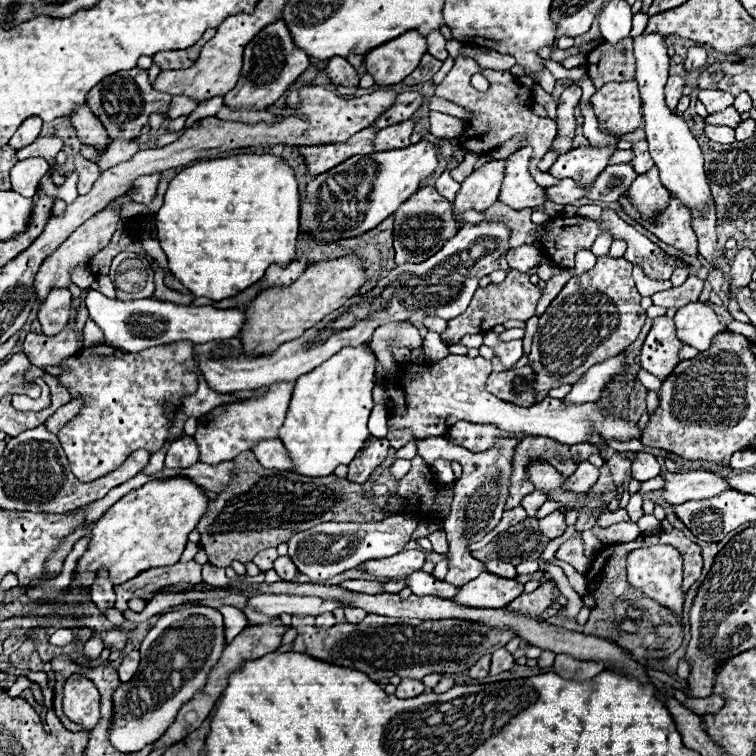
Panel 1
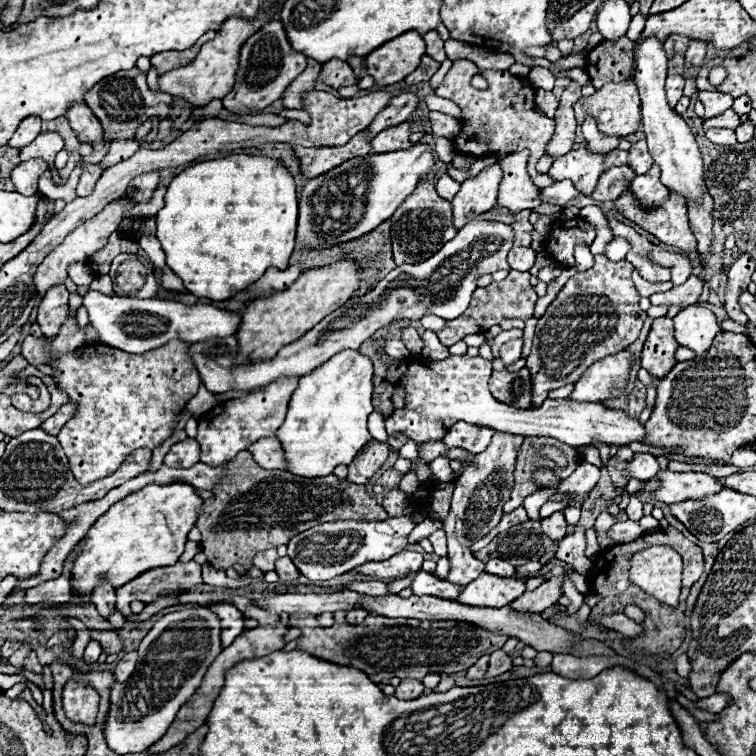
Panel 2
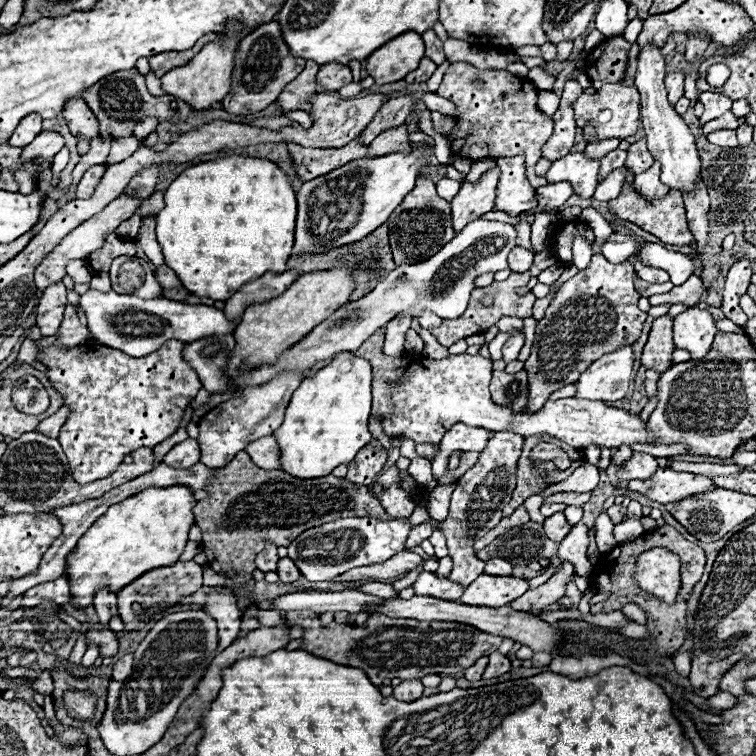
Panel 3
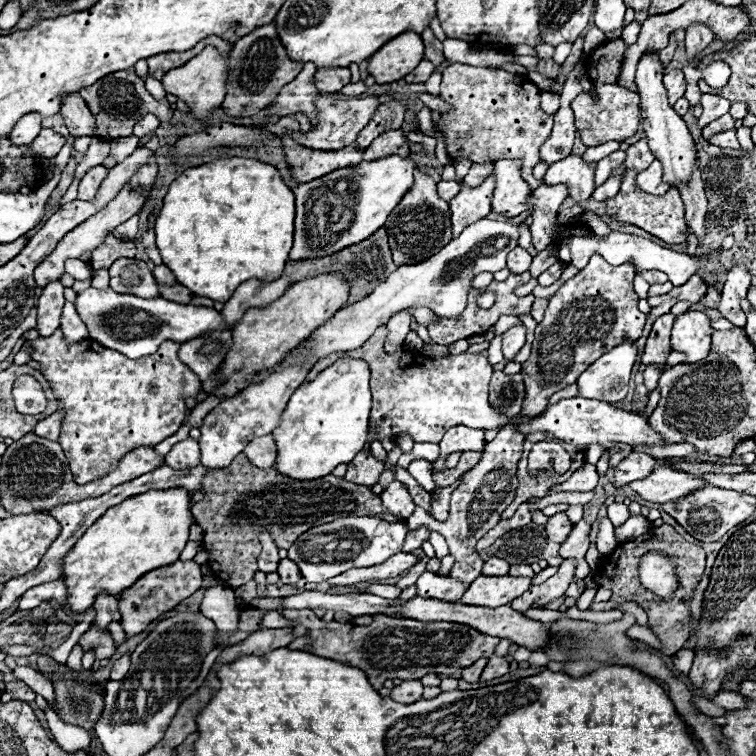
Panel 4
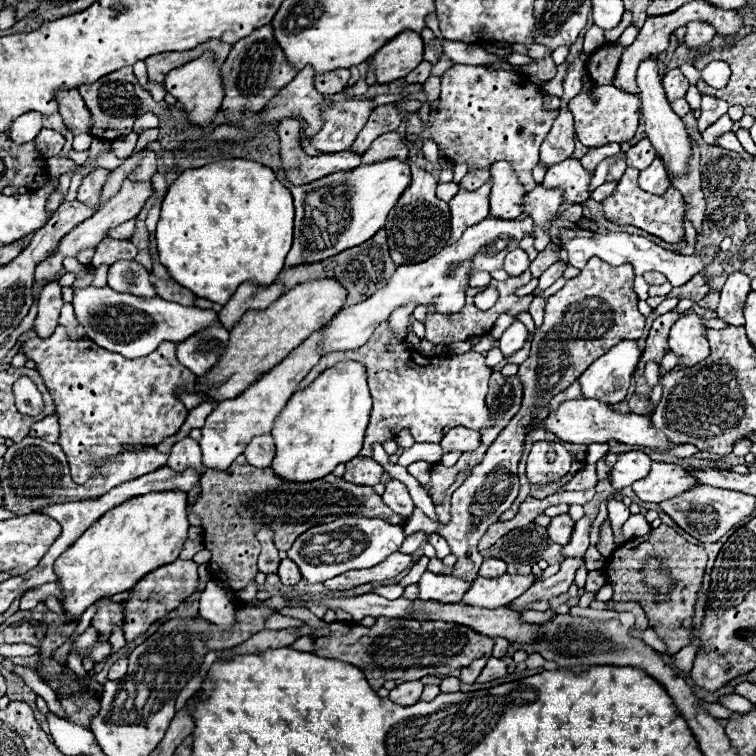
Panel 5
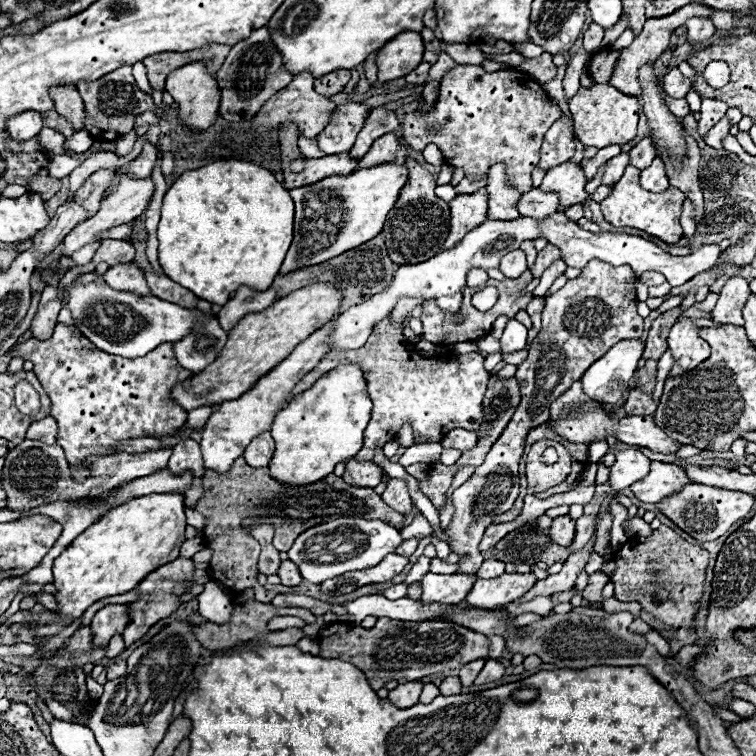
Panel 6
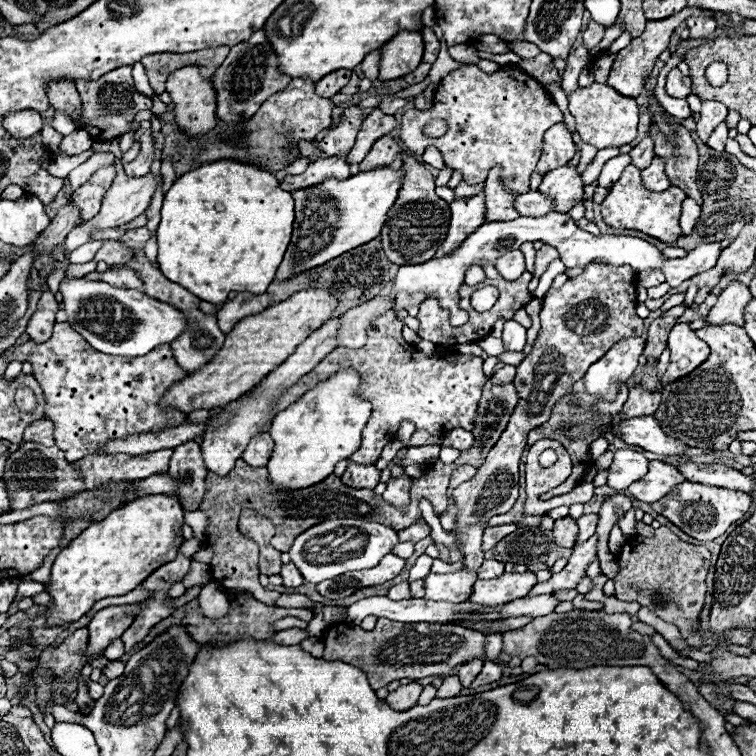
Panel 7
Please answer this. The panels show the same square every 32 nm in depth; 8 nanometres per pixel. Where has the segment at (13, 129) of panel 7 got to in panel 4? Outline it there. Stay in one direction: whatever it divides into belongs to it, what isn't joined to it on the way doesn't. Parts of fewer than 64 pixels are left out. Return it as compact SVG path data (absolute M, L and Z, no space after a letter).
M26 114L26 118L20 118L10 134L10 142L16 146L30 144L42 130L42 116L40 114Z

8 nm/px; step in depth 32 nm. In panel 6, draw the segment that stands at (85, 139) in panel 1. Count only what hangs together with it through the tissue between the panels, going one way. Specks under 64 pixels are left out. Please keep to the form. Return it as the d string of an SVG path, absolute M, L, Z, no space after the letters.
M56 86L50 94L54 98L56 112L72 124L74 132L86 130L86 112L78 90L72 86Z

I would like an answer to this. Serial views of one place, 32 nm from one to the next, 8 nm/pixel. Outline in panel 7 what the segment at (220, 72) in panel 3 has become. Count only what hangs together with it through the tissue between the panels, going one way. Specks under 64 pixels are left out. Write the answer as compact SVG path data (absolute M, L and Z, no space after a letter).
M184 66L180 70L174 70L166 80L166 92L170 94L170 98L174 102L176 122L188 136L198 138L214 128L214 124L216 124L216 90L214 90L212 80L208 80L200 74L200 66Z

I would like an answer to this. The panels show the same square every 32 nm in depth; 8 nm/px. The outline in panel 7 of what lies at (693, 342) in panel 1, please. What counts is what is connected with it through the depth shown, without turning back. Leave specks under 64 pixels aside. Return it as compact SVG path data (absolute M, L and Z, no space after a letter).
M678 322L670 330L668 348L672 352L670 360L678 370L666 370L666 376L662 378L664 386L666 382L672 382L674 378L680 378L682 374L692 372L710 356L708 344L696 336L696 332L690 328L690 322Z

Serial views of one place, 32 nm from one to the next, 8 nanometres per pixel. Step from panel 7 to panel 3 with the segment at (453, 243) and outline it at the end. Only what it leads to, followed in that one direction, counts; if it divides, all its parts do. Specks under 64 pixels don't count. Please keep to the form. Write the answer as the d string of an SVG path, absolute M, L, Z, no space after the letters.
M498 166L488 170L480 176L478 182L462 182L460 192L454 196L452 204L452 222L454 230L462 230L468 222L480 218L482 214L490 212L494 208L496 198L496 186L498 186Z

